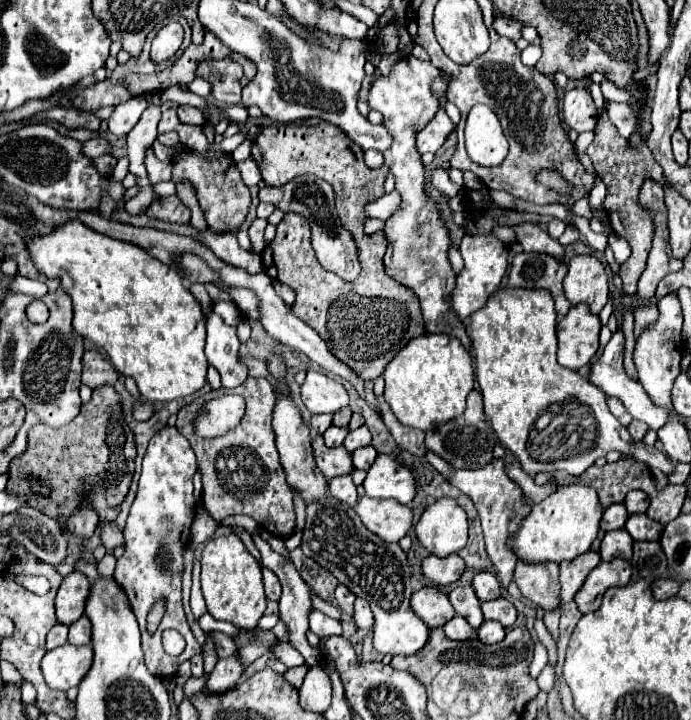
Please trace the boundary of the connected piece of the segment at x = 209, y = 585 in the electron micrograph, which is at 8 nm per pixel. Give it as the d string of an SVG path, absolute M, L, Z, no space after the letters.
M237 535L215 537L205 545L201 557L201 591L211 617L219 621L229 621L239 629L255 629L267 605L261 565L245 549L243 541Z

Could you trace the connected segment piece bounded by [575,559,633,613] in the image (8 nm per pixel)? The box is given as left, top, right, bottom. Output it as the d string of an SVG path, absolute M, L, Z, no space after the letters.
M613 559L609 563L599 563L589 577L585 579L583 587L575 595L575 601L583 613L597 611L601 605L601 597L609 587L623 587L631 581L631 563L625 559Z

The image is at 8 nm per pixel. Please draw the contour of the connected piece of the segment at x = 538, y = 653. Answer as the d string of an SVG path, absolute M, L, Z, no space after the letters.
M535 641L535 659L531 663L531 675L537 677L545 665L547 665L547 649L541 641Z

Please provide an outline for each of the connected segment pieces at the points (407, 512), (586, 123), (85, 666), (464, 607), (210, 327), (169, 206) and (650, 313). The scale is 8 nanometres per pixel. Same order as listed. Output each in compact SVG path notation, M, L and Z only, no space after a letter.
M361 497L355 505L355 511L361 517L363 525L371 533L379 535L385 543L397 543L407 535L413 523L411 509L393 499Z
M577 87L565 93L563 99L563 121L569 129L575 129L577 133L593 131L597 125L597 113L595 103L589 95L589 91Z
M61 645L53 651L47 651L41 669L45 683L51 689L69 691L71 687L77 687L81 679L87 675L93 663L93 649L91 645L75 647L75 645Z
M457 587L449 593L449 599L451 599L457 615L465 617L471 623L471 627L475 627L475 629L481 627L481 623L485 619L481 615L481 601L477 599L473 587Z
M213 305L209 313L205 315L205 329L207 329L207 343L205 343L205 355L213 367L221 373L221 385L225 389L235 389L247 379L247 369L239 363L237 351L239 351L239 337L237 329L223 323L223 319L213 311Z
M177 195L171 197L161 197L157 201L151 203L151 207L147 209L147 217L151 219L159 219L159 221L169 221L169 223L181 223L187 225L191 219L189 209L181 203L181 199Z
M647 303L647 305L639 305L635 307L635 339L639 339L639 335L653 325L653 321L657 321L657 307L655 303Z

